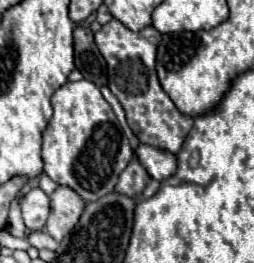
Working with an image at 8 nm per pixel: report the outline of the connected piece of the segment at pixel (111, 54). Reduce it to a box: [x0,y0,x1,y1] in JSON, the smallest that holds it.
[96,19,194,153]

